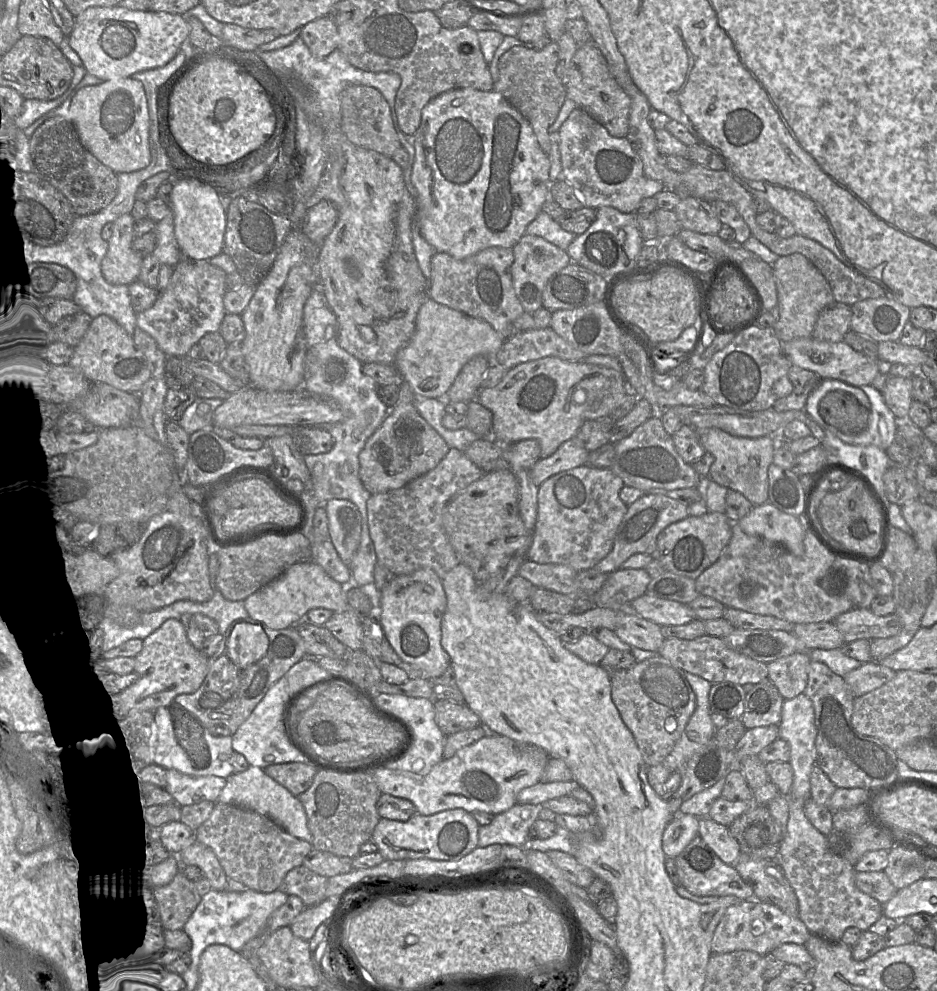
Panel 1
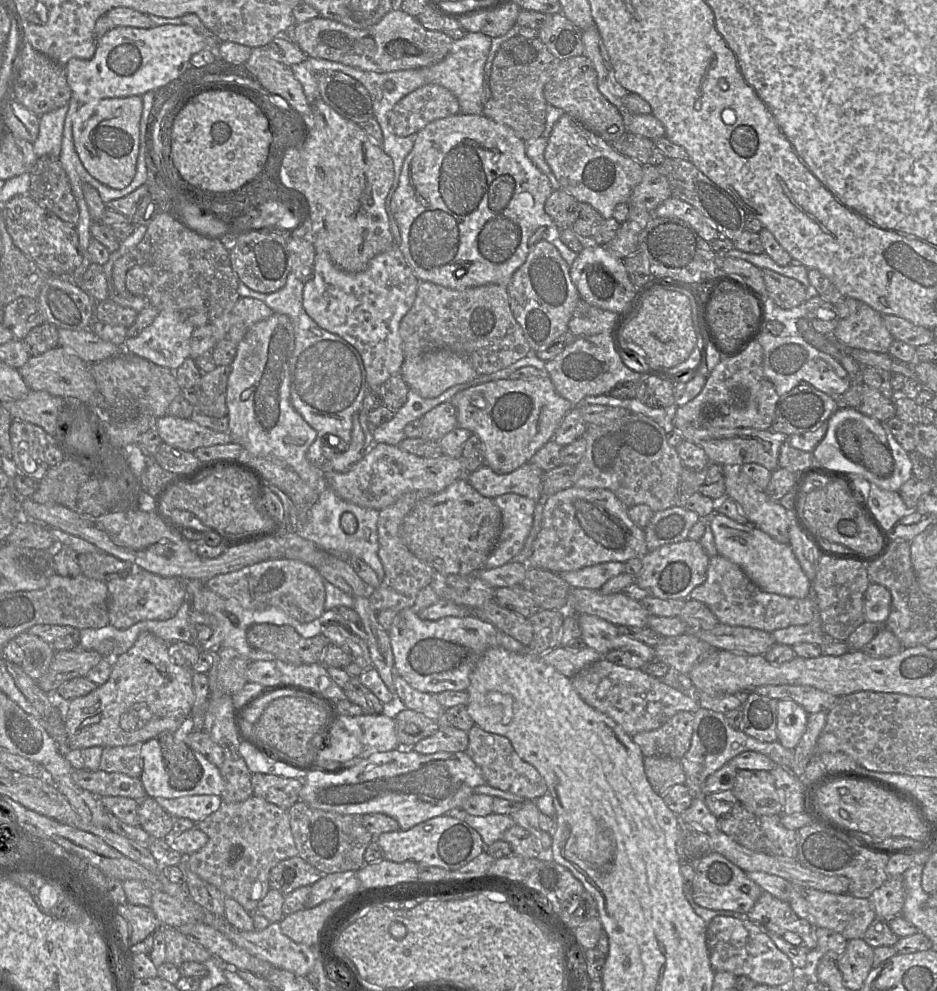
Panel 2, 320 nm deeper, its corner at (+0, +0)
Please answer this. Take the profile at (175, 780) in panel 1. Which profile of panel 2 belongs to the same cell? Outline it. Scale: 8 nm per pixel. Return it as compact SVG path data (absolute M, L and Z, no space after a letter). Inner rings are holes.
M192 795L179 798L154 798L172 817L183 817L198 823L216 812L222 803L218 795Z

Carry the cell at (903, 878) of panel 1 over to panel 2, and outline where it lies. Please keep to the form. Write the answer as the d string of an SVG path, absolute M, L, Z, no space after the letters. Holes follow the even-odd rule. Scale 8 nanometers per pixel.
M903 875L889 879L868 898L876 918L889 922L901 915L906 897Z

